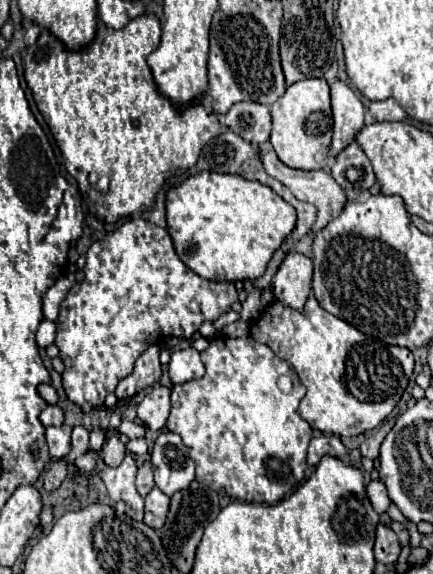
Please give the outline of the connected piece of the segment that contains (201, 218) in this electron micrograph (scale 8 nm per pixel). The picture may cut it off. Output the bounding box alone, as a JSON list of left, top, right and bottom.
[165,170,297,282]

